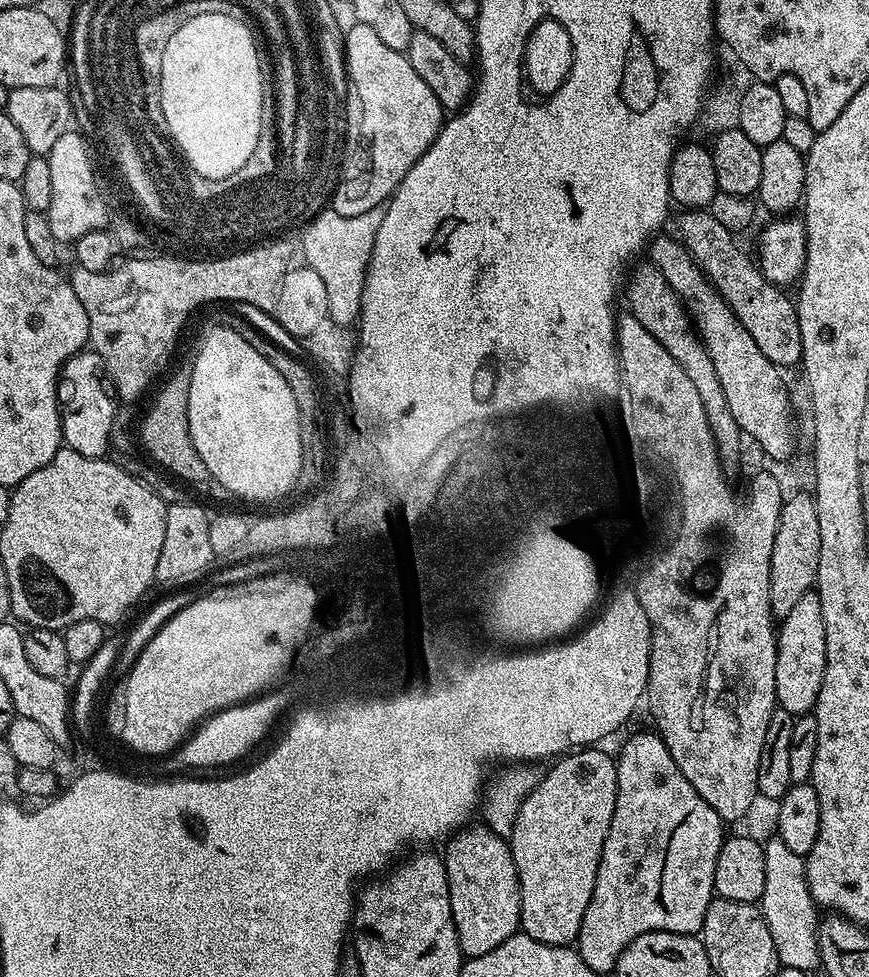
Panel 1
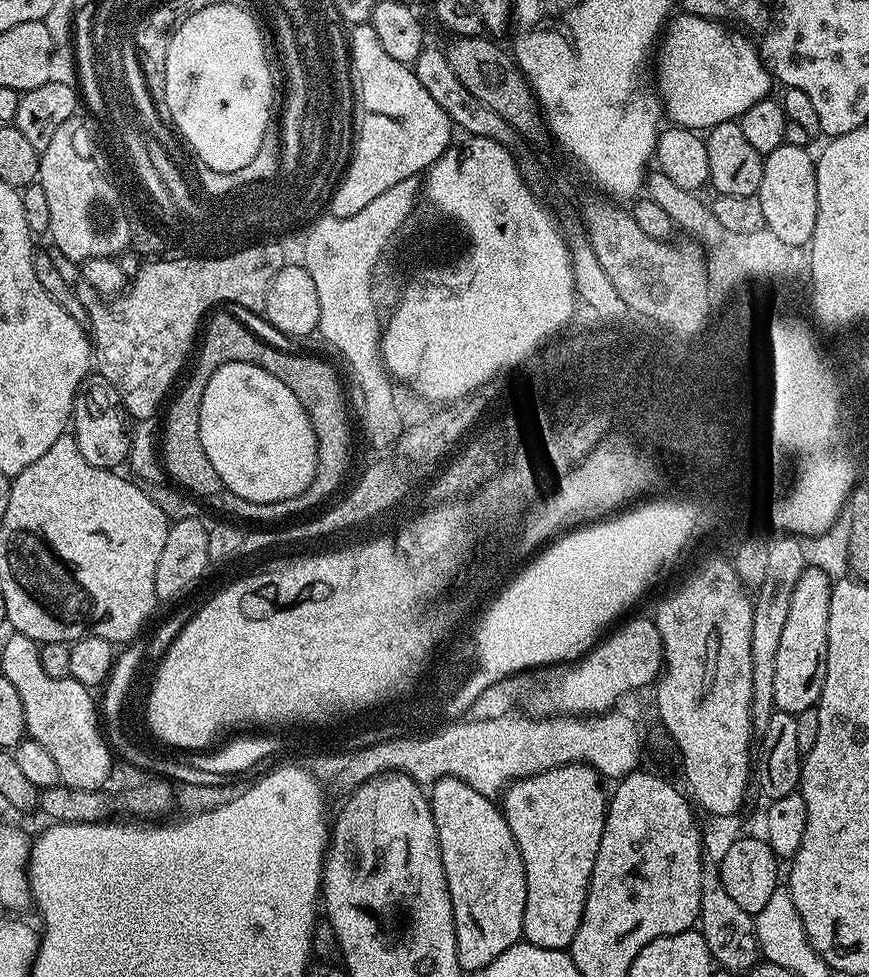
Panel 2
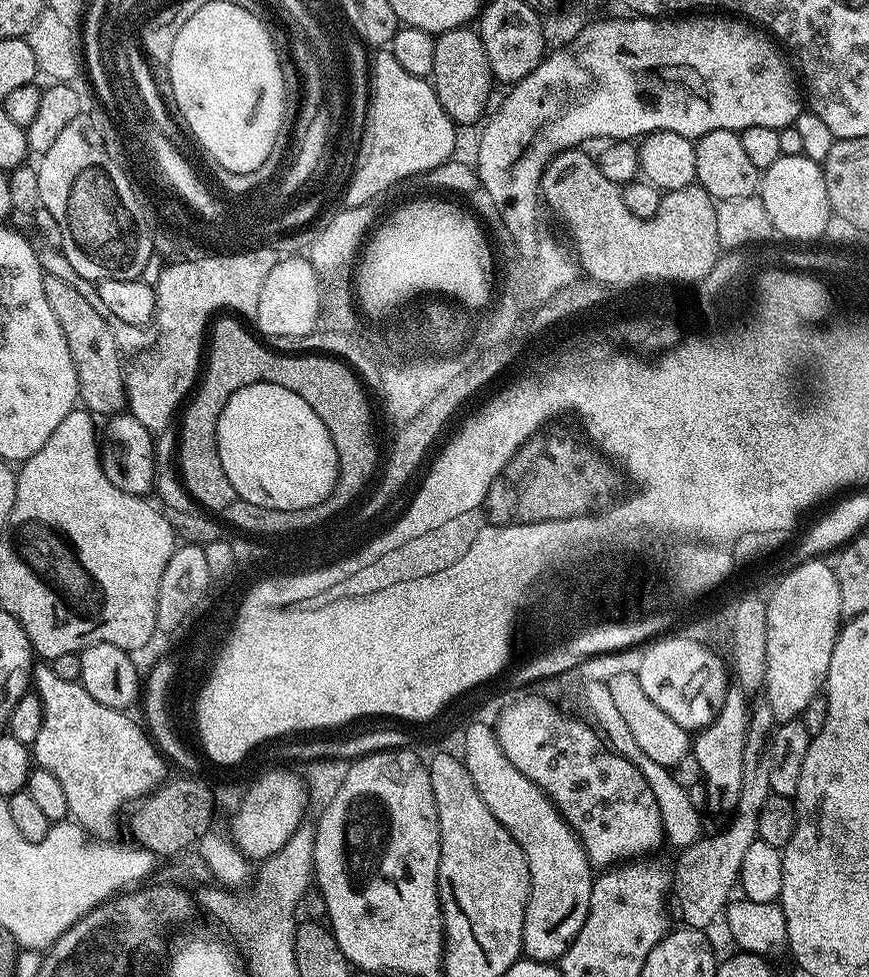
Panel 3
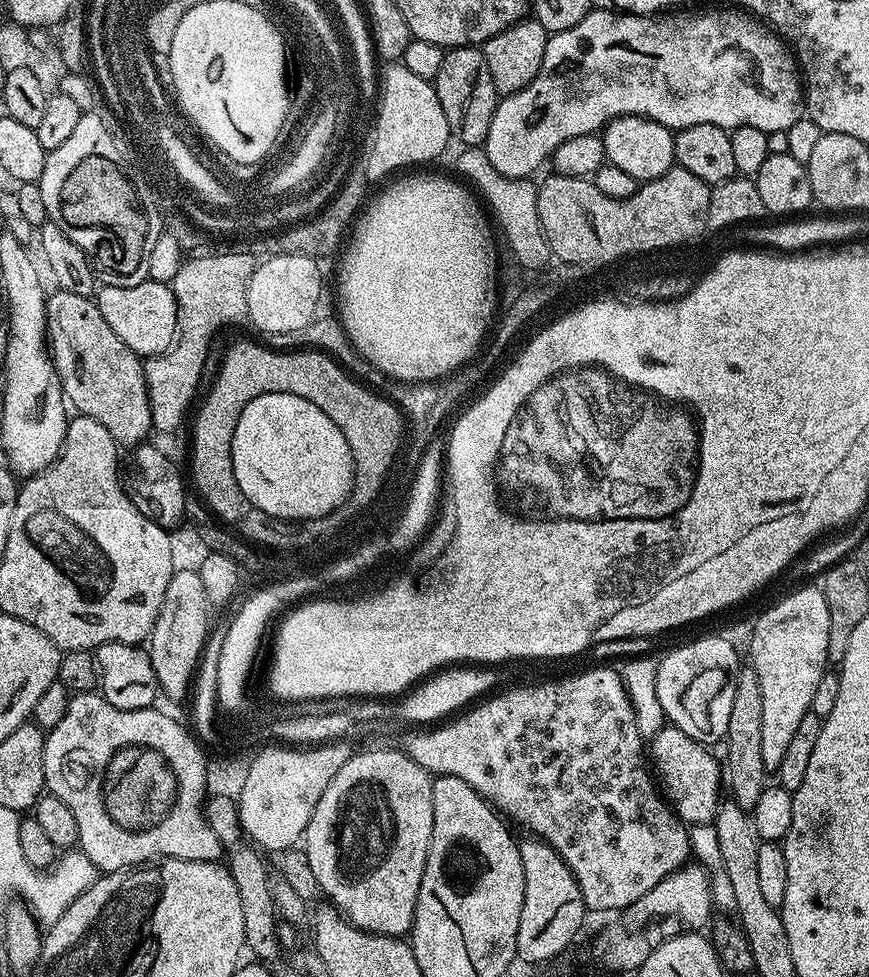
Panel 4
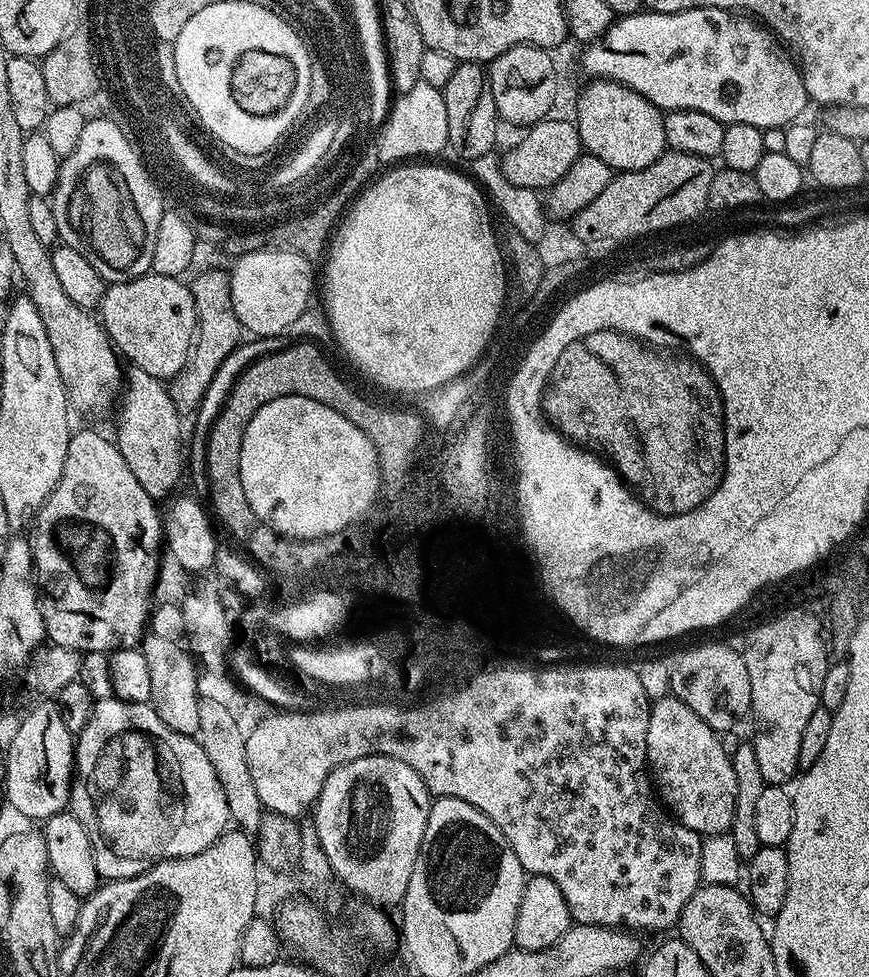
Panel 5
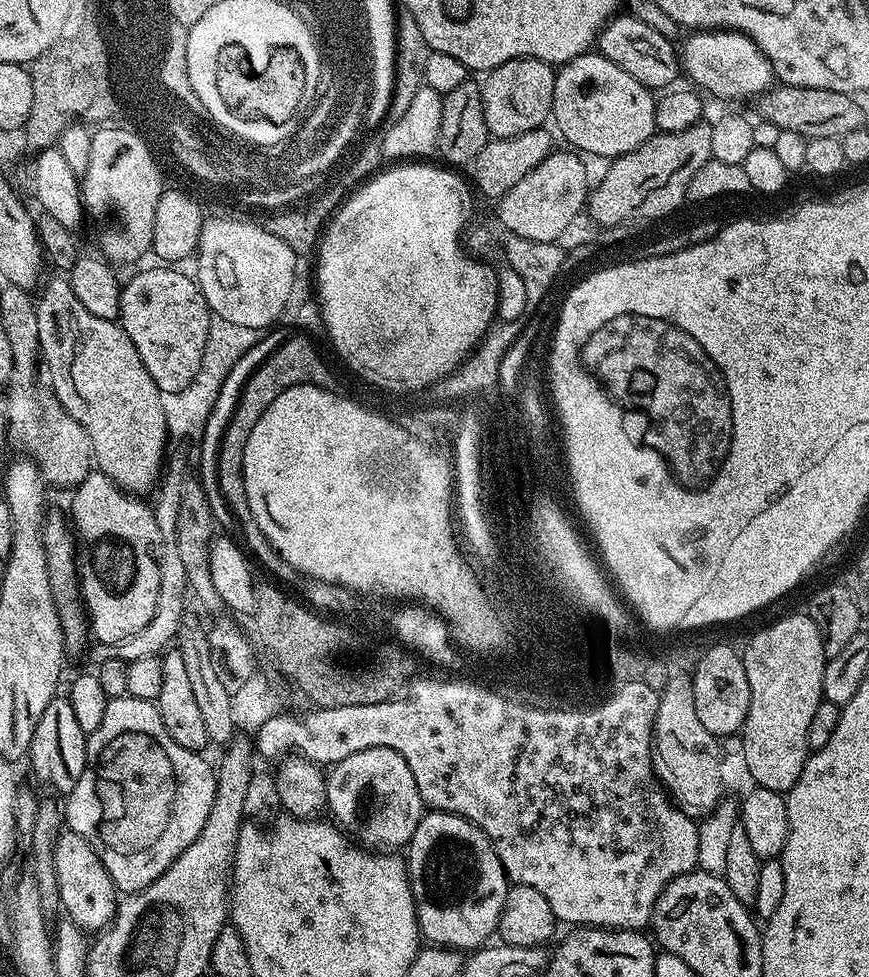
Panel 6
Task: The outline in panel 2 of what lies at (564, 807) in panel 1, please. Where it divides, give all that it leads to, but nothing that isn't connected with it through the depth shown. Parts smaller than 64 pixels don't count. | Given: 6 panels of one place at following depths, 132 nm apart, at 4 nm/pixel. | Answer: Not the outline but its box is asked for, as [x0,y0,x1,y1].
[502,762,609,949]

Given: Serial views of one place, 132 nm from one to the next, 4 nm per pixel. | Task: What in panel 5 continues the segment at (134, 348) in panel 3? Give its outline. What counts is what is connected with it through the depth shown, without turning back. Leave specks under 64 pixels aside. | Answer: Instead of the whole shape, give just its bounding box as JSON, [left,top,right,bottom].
[170,270,242,414]

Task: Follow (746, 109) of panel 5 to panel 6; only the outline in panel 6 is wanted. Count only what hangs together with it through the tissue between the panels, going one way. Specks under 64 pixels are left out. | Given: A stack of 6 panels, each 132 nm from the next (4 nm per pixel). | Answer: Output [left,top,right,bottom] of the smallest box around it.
[682,30,774,100]

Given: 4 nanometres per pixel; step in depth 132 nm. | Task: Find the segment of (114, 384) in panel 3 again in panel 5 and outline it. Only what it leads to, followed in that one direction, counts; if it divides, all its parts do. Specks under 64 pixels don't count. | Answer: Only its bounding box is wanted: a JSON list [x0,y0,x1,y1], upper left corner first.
[114,367,182,501]

